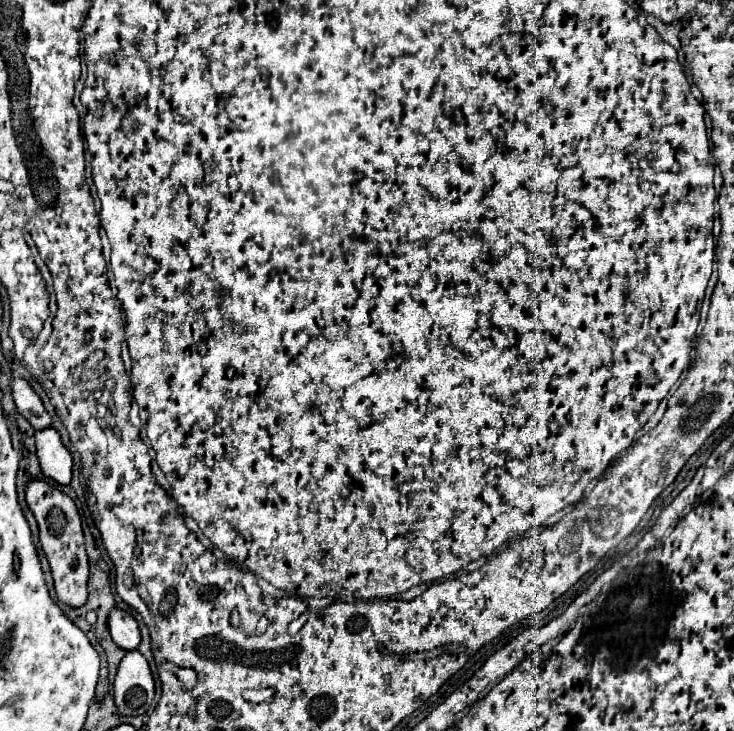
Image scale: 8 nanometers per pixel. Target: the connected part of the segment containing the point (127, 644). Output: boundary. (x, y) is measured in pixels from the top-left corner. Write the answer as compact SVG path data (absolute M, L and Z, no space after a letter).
M113 608L109 614L109 630L113 640L125 648L125 650L137 650L139 642L141 642L141 632L137 626L137 620L121 610L121 608Z

